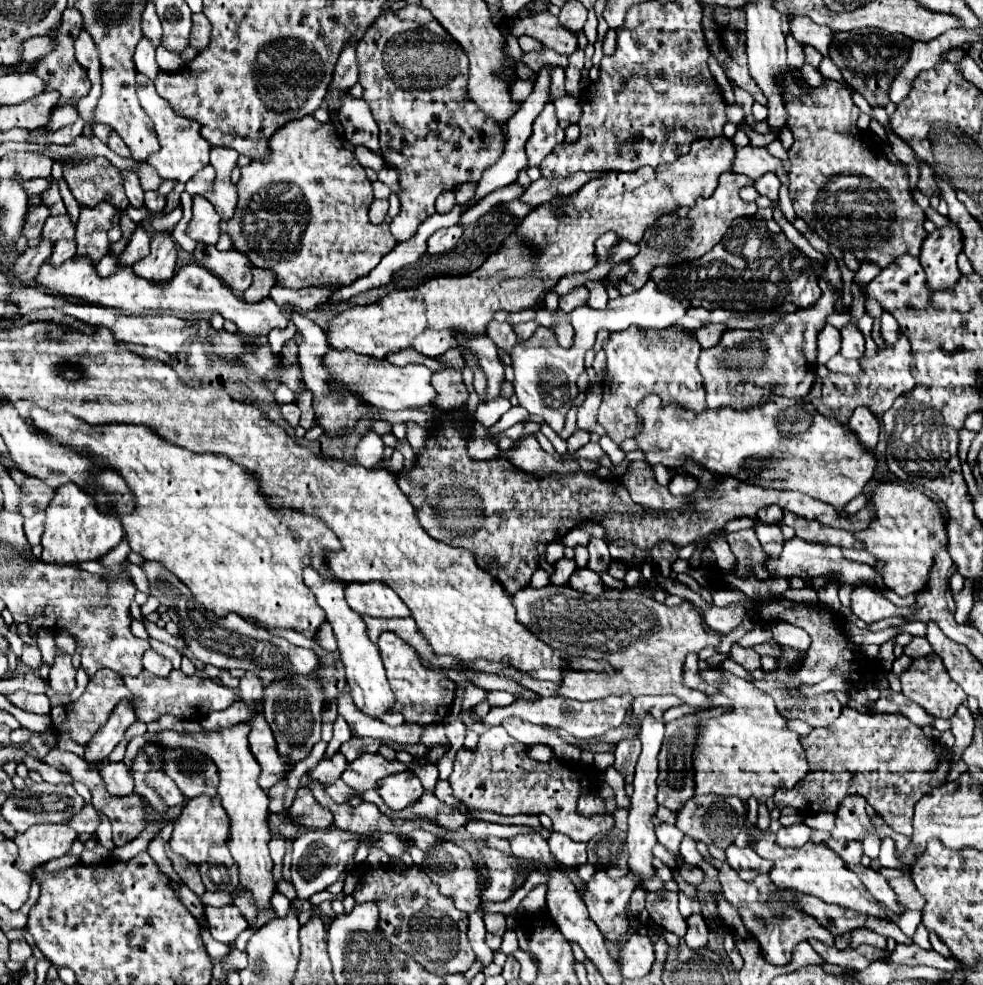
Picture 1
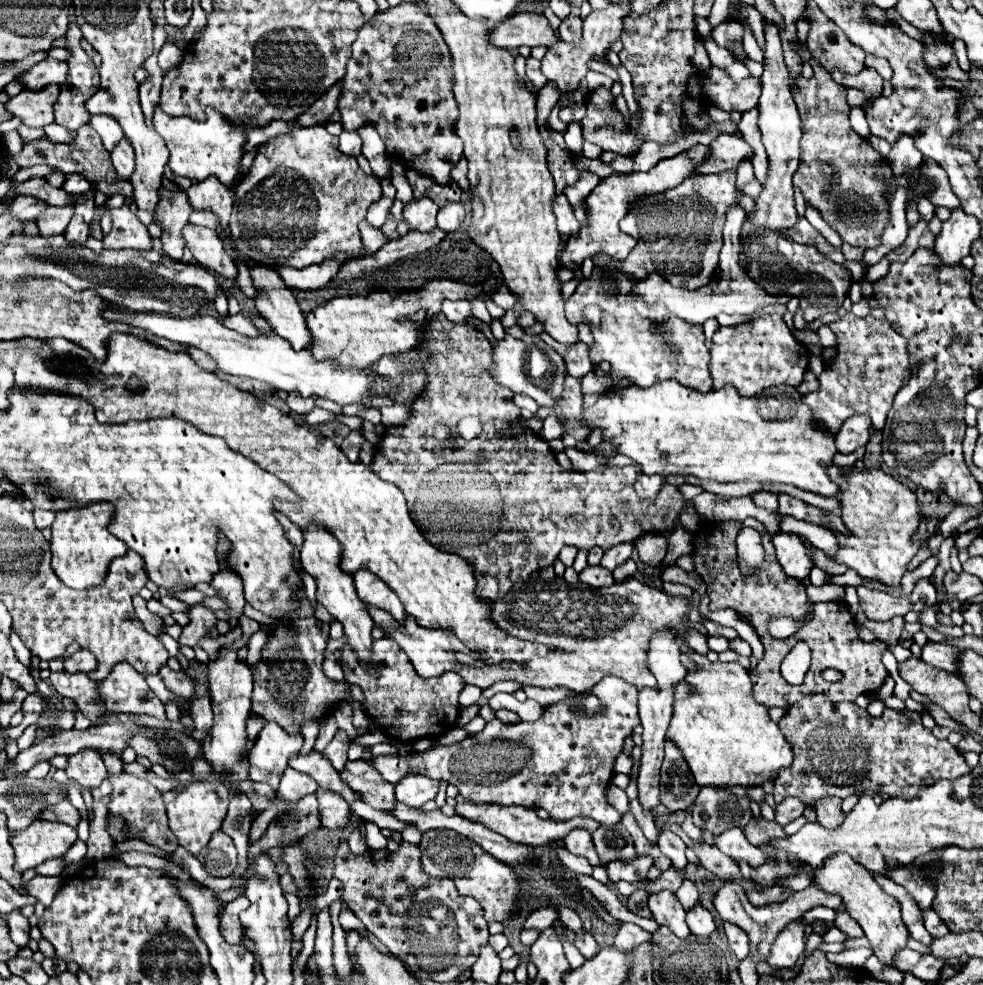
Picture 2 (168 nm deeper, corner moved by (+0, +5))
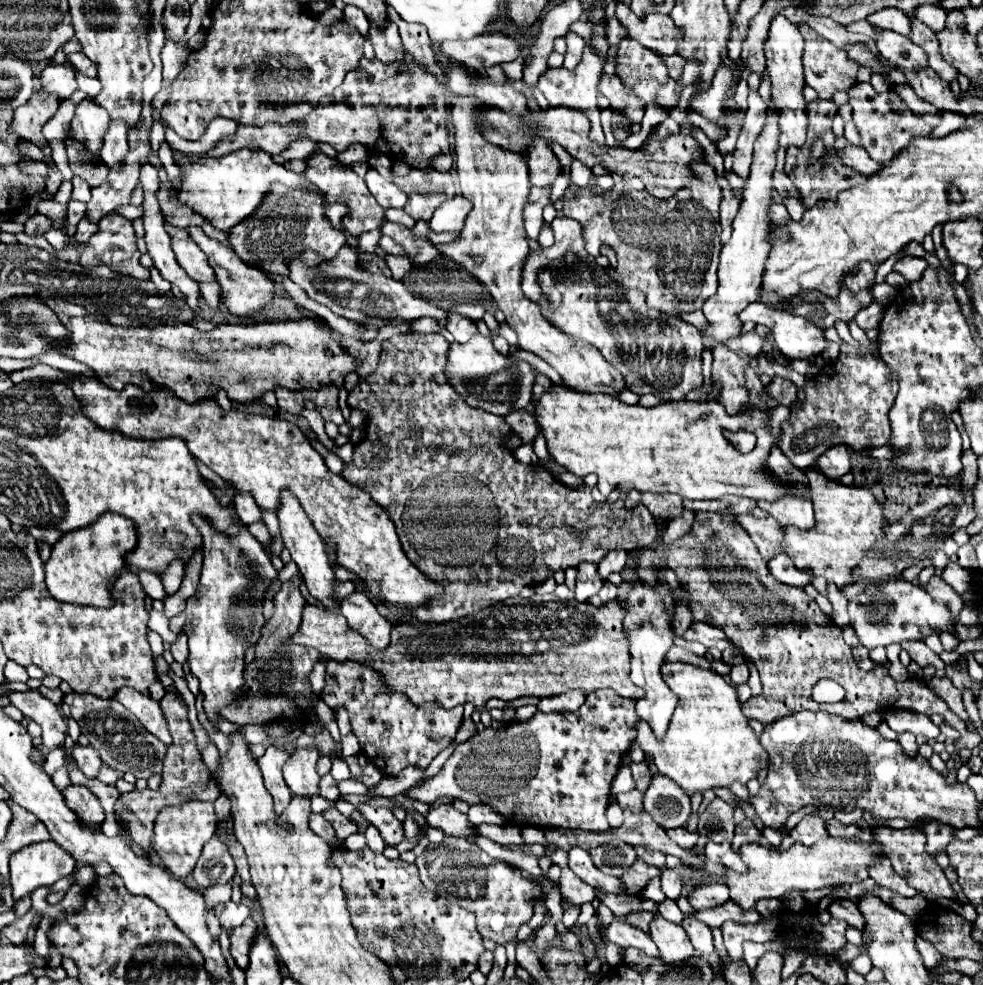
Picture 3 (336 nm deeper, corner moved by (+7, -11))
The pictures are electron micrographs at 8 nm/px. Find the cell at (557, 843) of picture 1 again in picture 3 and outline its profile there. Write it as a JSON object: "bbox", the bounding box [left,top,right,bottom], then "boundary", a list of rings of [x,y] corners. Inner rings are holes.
{"bbox":[568,848,628,896],"boundary":[[[572,848],[568,854],[570,854],[570,868],[572,868],[574,874],[580,876],[586,884],[590,884],[592,888],[598,888],[598,890],[602,890],[602,892],[614,892],[614,894],[618,894],[618,896],[628,896],[622,880],[616,878],[616,876],[608,876],[608,874],[600,872],[600,870],[594,866],[594,862],[592,862],[592,858],[590,858],[590,854],[588,854],[586,850],[582,850],[582,848]]]}

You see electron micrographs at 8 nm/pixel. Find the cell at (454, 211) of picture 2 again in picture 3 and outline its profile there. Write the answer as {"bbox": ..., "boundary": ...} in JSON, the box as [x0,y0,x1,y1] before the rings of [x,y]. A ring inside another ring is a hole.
{"bbox":[430,196,472,232],"boundary":[[[456,196],[448,202],[444,202],[432,216],[430,228],[434,232],[452,232],[452,230],[462,230],[464,220],[470,212],[472,204],[464,196]]]}

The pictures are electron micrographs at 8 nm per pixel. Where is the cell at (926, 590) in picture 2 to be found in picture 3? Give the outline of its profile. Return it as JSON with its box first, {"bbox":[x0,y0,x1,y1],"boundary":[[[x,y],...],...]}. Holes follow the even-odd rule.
{"bbox":[848,582,956,650],"boundary":[[[906,582],[906,596],[896,598],[894,606],[886,606],[886,610],[876,608],[872,604],[848,604],[850,614],[850,626],[856,630],[858,640],[868,650],[876,646],[888,646],[892,642],[904,642],[904,640],[924,640],[930,634],[942,634],[950,632],[956,634],[956,618],[950,614],[950,608],[942,600],[934,600],[926,590],[922,590],[918,584]]]}

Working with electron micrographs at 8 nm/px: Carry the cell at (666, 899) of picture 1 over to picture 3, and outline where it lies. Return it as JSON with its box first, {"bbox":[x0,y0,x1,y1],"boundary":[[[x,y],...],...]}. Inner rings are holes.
{"bbox":[650,916,694,966],"boundary":[[[654,916],[650,924],[650,936],[662,952],[662,962],[668,966],[682,966],[694,958],[694,948],[680,924],[668,922],[662,916]]]}

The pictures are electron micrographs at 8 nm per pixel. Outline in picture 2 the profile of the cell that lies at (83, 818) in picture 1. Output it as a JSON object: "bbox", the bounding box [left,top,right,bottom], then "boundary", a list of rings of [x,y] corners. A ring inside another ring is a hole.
{"bbox":[41,800,81,828],"boundary":[[[63,800],[63,802],[47,808],[47,812],[43,812],[41,818],[43,820],[59,820],[59,822],[65,822],[65,824],[71,824],[73,828],[77,828],[77,824],[81,820],[81,814],[69,800]]]}

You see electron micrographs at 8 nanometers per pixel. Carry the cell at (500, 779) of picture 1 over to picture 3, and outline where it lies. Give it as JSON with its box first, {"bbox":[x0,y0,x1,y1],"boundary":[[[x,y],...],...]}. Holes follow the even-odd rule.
{"bbox":[408,690,640,832],"boundary":[[[596,690],[596,692],[590,692],[586,702],[574,710],[574,712],[536,712],[530,720],[526,722],[512,722],[512,724],[506,724],[498,730],[494,728],[484,728],[482,732],[474,734],[468,742],[464,744],[456,744],[454,752],[450,754],[450,758],[446,760],[446,764],[442,766],[442,770],[430,778],[426,784],[422,784],[420,788],[410,788],[408,794],[410,798],[414,800],[420,800],[420,802],[426,802],[426,804],[432,804],[436,798],[440,796],[450,796],[450,798],[460,798],[460,800],[466,800],[470,806],[472,804],[478,804],[478,802],[484,802],[484,804],[490,804],[494,806],[494,810],[498,810],[508,824],[516,824],[516,826],[538,826],[538,828],[580,828],[580,830],[586,830],[586,832],[606,832],[610,826],[608,826],[608,820],[606,820],[606,808],[610,804],[610,786],[612,786],[612,780],[614,776],[618,774],[618,768],[622,764],[622,758],[626,756],[626,752],[630,750],[634,738],[636,738],[636,730],[634,730],[634,724],[640,720],[636,716],[636,710],[634,710],[634,704],[636,700],[632,698],[624,698],[624,696],[616,696],[616,692],[612,690]]]}

